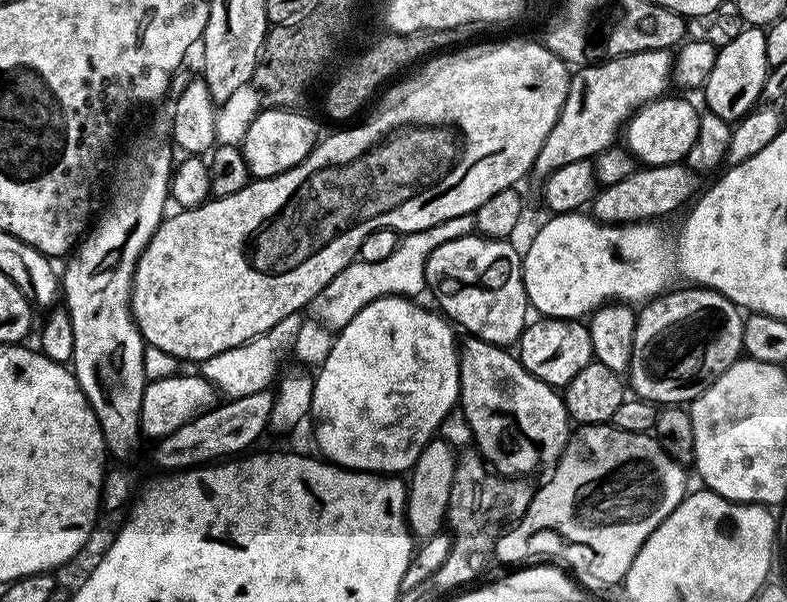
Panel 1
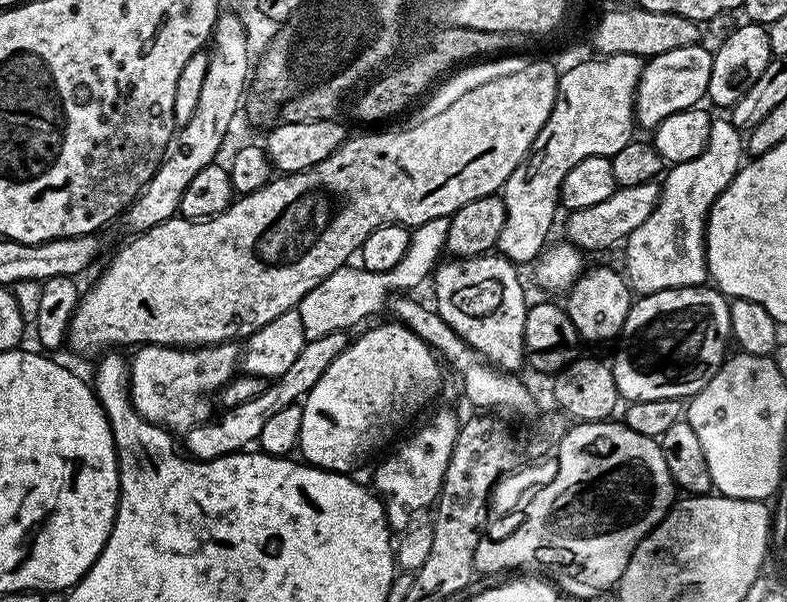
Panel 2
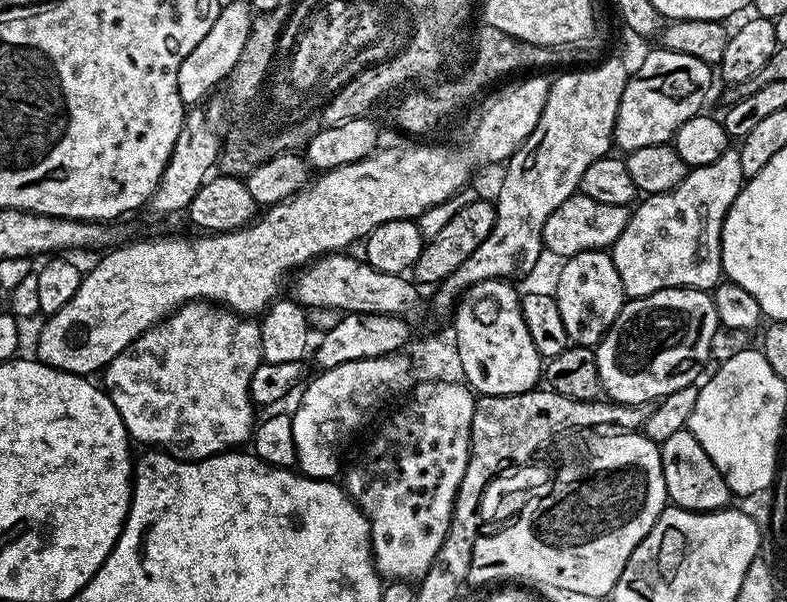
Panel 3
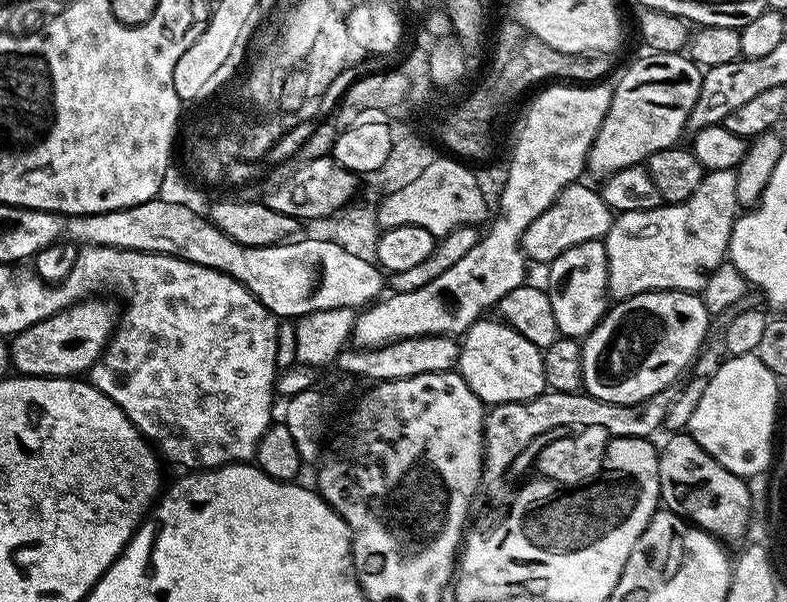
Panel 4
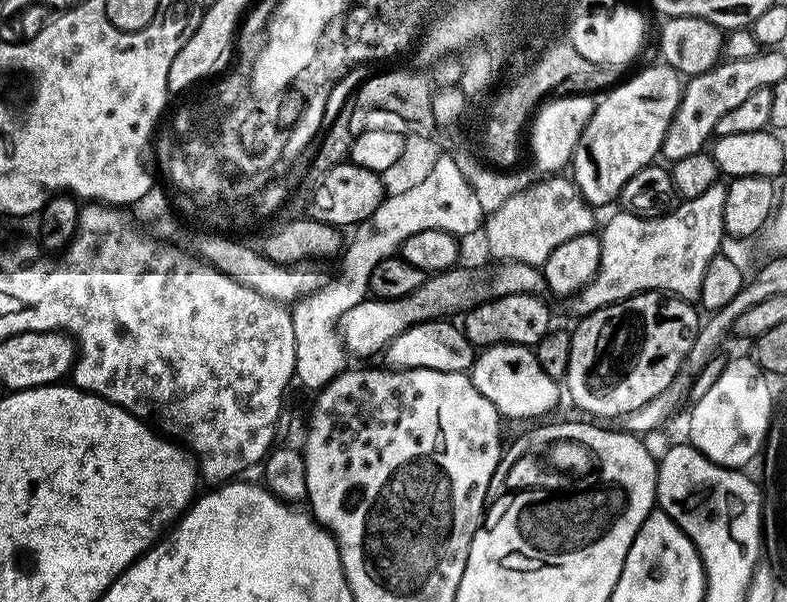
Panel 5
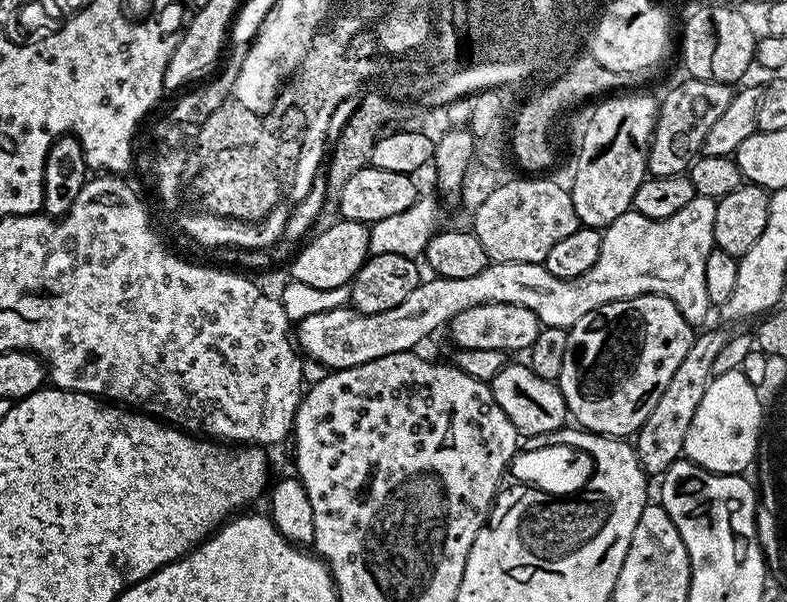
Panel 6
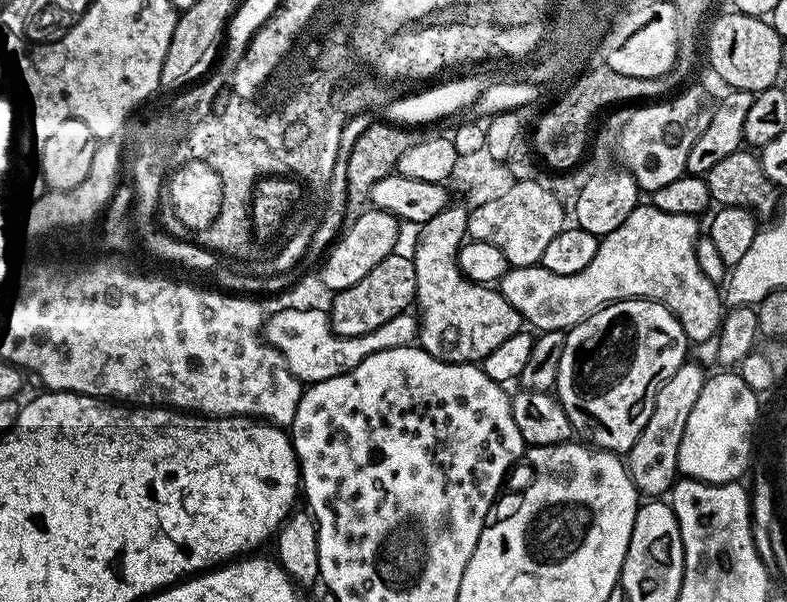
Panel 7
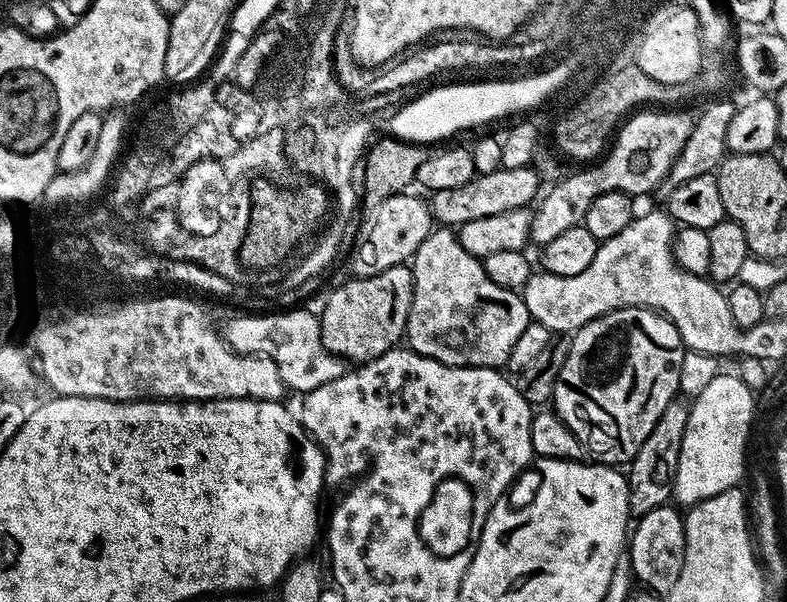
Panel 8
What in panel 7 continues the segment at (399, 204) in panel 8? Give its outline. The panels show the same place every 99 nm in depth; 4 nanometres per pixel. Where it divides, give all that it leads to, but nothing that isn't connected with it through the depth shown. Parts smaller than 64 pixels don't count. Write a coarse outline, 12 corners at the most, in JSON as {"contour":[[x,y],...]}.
{"contour":[[369,207],[318,268],[335,293],[394,253],[401,221]]}

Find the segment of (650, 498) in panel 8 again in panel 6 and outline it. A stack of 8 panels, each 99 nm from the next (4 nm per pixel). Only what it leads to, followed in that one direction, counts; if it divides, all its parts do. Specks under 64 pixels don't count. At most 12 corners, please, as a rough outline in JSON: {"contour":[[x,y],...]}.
{"contour":[[733,329],[693,339],[634,436],[645,475],[681,459]]}

